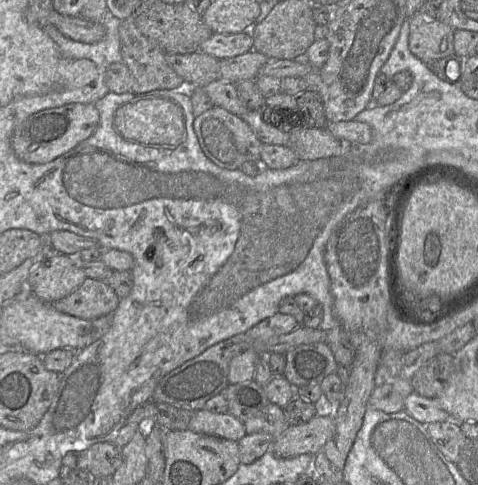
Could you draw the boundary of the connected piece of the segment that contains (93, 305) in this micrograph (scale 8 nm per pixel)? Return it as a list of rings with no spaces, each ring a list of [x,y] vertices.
[[[86,278],[70,295],[54,302],[52,306],[70,316],[94,320],[112,314],[120,298],[106,281]]]

